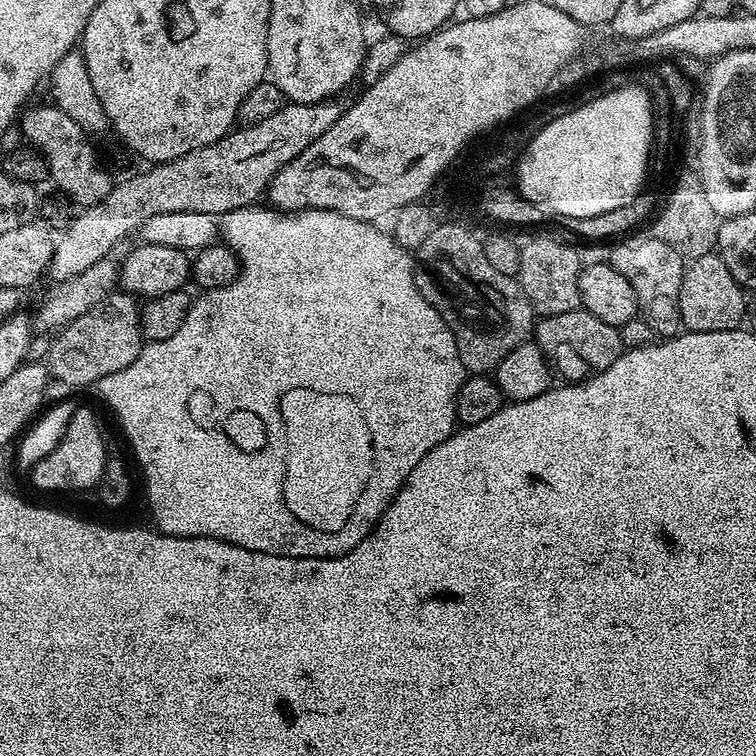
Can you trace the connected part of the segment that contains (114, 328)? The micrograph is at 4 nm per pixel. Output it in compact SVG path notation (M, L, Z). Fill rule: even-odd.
M123 291L111 292L94 310L82 314L73 324L59 329L56 341L48 352L46 363L51 379L61 380L72 388L87 384L99 385L102 378L118 370L126 370L138 358L146 341L140 332L141 305L137 297Z

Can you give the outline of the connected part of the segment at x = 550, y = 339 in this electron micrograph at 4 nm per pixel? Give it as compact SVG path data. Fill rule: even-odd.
M583 307L570 310L566 314L542 316L534 324L534 343L544 351L549 365L568 382L589 380L602 370L614 366L614 362L625 351L620 341L620 329L610 322L602 322L594 314L585 312Z

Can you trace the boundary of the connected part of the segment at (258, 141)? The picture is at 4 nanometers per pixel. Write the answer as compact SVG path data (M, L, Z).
M339 99L318 101L317 104L285 103L278 114L257 124L237 127L218 142L190 150L182 158L164 164L148 166L145 172L129 180L113 183L110 194L102 202L87 205L68 224L61 236L55 237L52 261L47 270L53 281L69 280L101 258L109 255L123 236L135 233L151 215L171 214L175 211L197 211L217 218L229 212L257 203L265 195L269 184L291 160L298 158L343 114L345 105Z

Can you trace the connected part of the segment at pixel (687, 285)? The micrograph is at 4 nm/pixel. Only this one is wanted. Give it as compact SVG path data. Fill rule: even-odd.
M718 254L698 257L685 267L678 306L681 325L689 332L734 330L746 320L745 289L734 282L734 274L726 270L726 262Z

